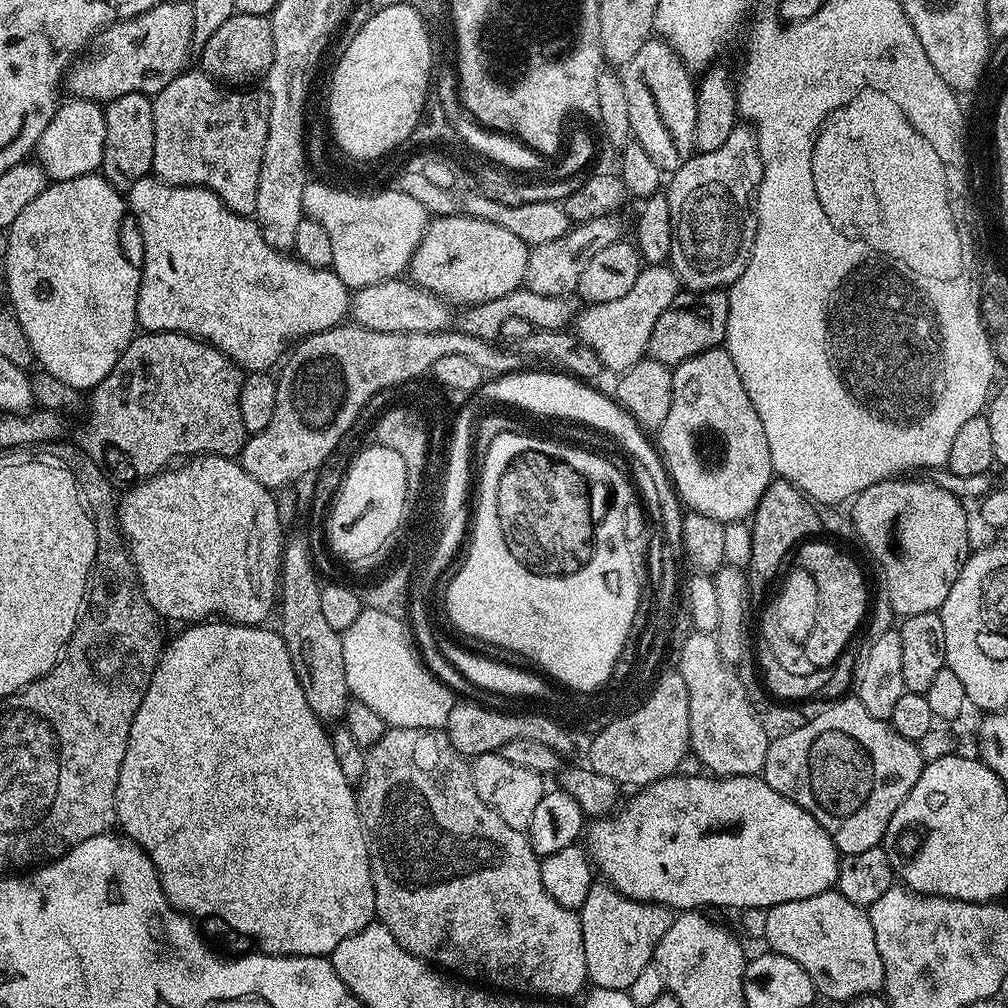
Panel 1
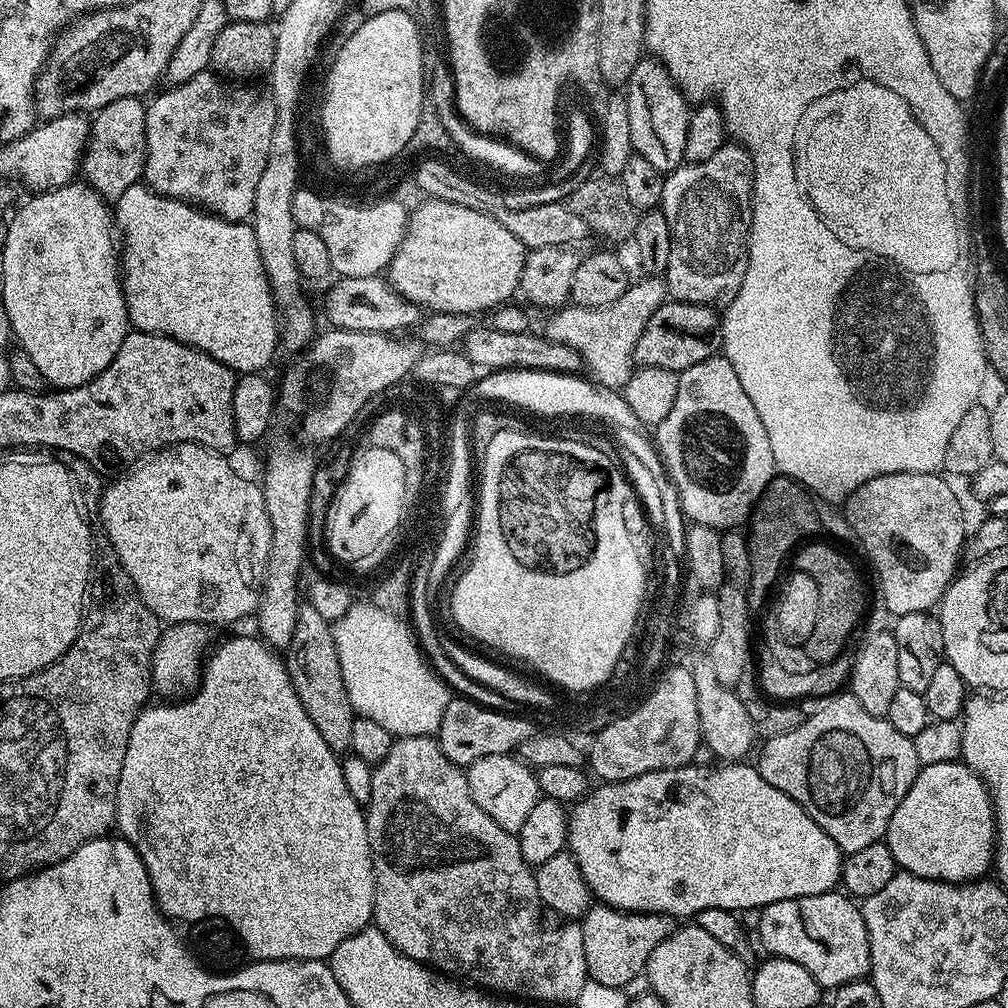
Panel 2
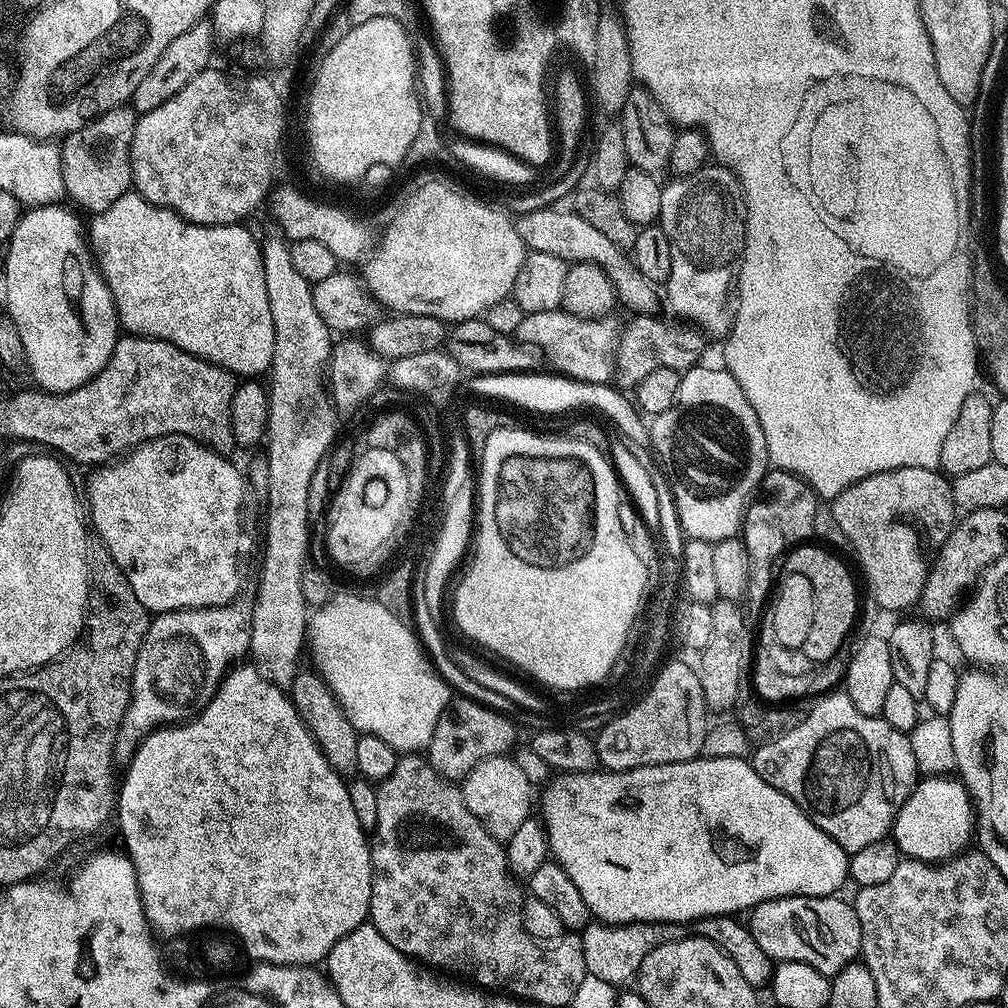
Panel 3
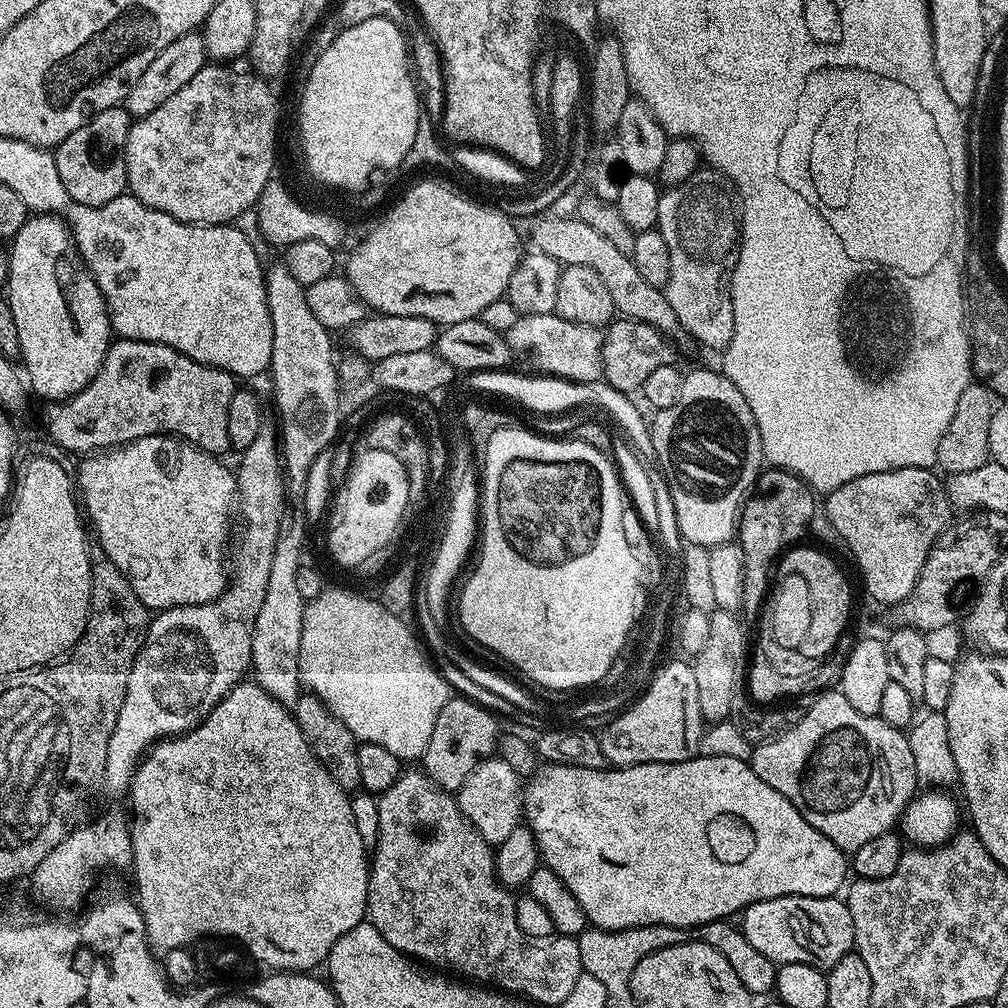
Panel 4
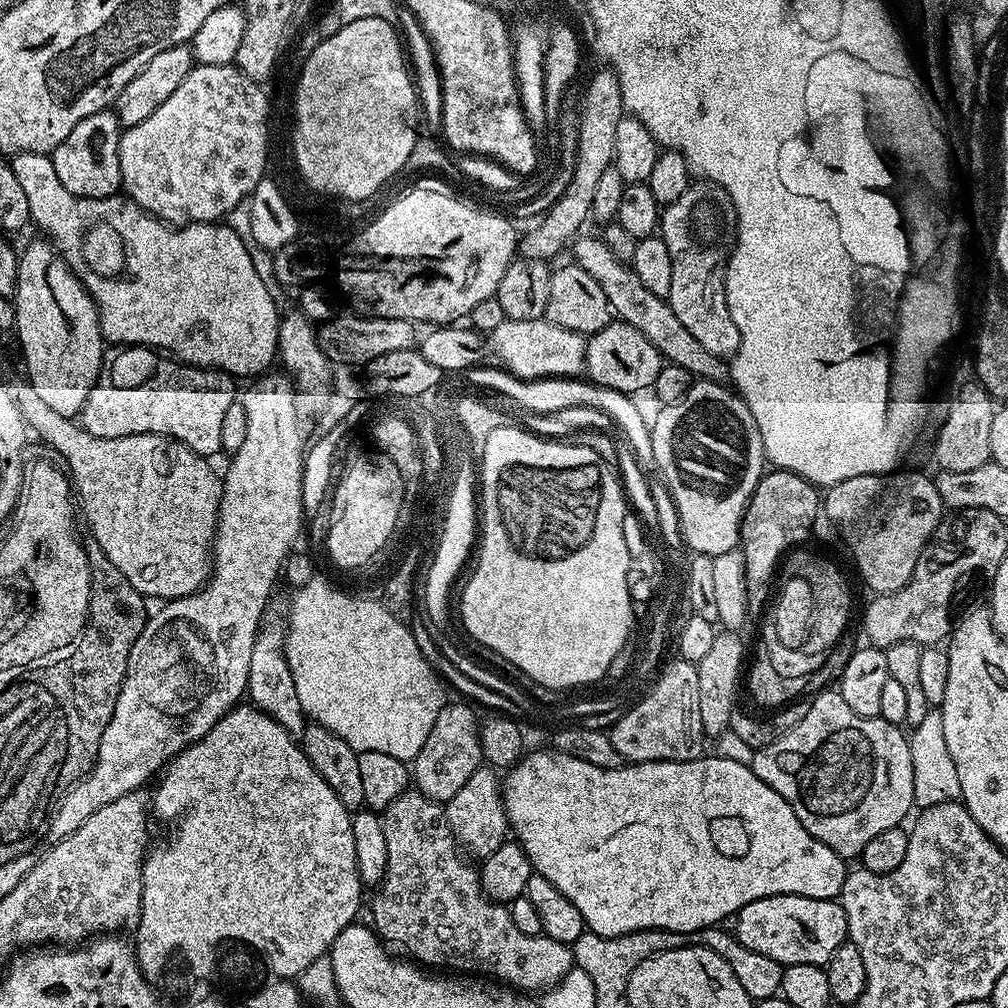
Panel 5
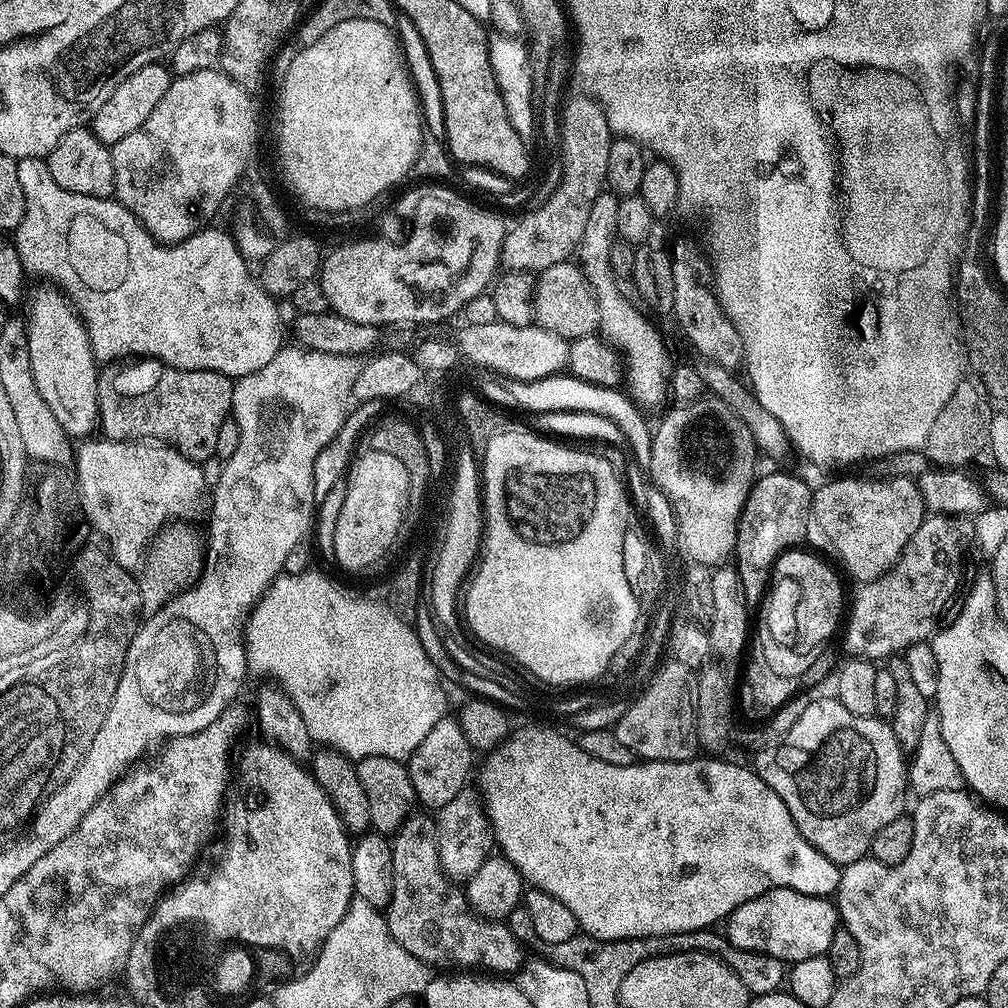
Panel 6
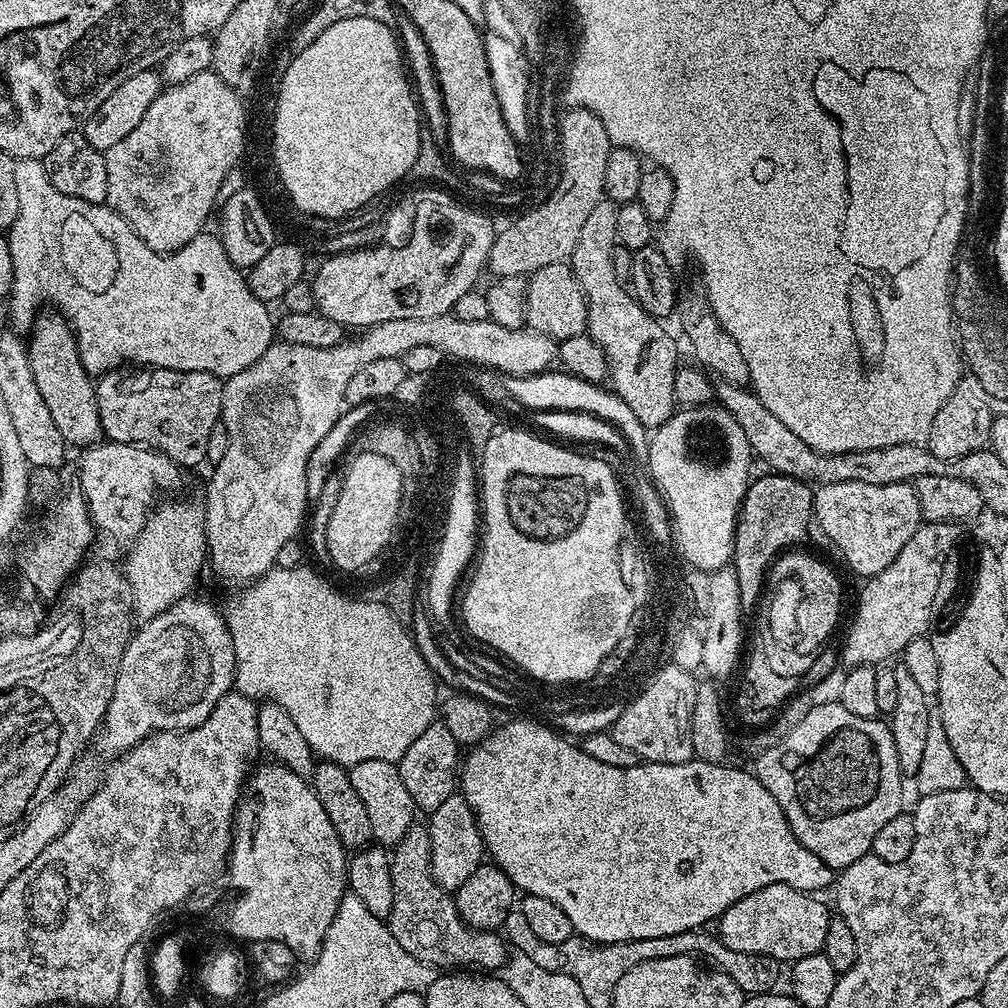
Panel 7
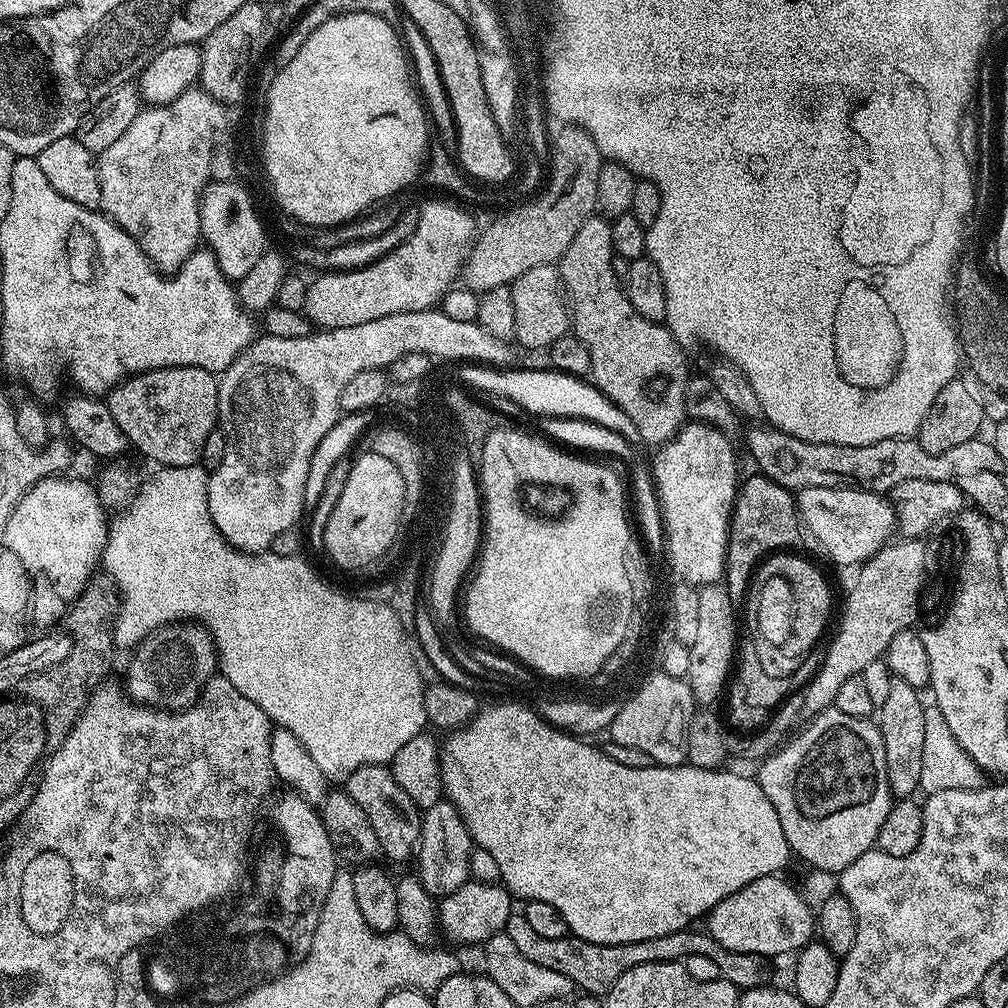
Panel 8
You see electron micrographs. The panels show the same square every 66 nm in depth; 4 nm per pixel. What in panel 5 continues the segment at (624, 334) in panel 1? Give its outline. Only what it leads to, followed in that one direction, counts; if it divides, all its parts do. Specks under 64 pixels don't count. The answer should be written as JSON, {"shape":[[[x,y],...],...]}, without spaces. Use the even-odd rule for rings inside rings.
{"shape":[[[547,318],[542,320],[504,320],[490,334],[490,352],[497,356],[499,363],[514,376],[523,380],[538,380],[541,377],[576,378],[584,372],[584,346],[586,340],[581,333],[571,332],[557,324],[551,324]]]}

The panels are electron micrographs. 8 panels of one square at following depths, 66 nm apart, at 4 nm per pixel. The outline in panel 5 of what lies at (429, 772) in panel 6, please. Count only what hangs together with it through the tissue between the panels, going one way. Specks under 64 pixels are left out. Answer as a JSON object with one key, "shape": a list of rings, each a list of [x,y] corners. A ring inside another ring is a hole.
{"shape":[[[445,703],[426,742],[422,742],[422,750],[418,750],[416,759],[410,764],[415,791],[437,802],[454,798],[454,794],[458,794],[458,790],[462,790],[462,785],[470,779],[470,774],[481,768],[484,760],[480,745],[481,721],[476,720],[475,714],[471,712],[473,709],[467,703],[464,704]]]}

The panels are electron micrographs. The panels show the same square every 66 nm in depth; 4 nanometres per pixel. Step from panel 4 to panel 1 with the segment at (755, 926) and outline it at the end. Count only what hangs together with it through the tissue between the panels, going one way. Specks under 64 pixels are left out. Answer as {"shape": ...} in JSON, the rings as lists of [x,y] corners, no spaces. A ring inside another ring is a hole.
{"shape":[[[829,890],[769,908],[763,939],[771,951],[794,958],[812,976],[823,999],[847,1002],[855,996],[879,993],[884,987],[882,954],[878,954],[878,942],[874,942],[874,926],[870,926],[867,911],[854,906],[841,892]]]}

